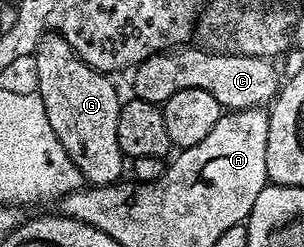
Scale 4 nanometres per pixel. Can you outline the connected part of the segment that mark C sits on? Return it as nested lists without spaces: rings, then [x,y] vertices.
[[[197,45],[172,47],[169,51],[161,51],[148,57],[134,68],[135,98],[161,105],[168,101],[168,97],[172,97],[172,93],[180,93],[180,89],[204,89],[204,93],[212,93],[212,97],[216,97],[216,101],[224,109],[243,111],[249,107],[265,108],[273,103],[280,90],[280,71],[273,65],[275,64],[269,58],[260,56],[223,55],[205,51]]]

